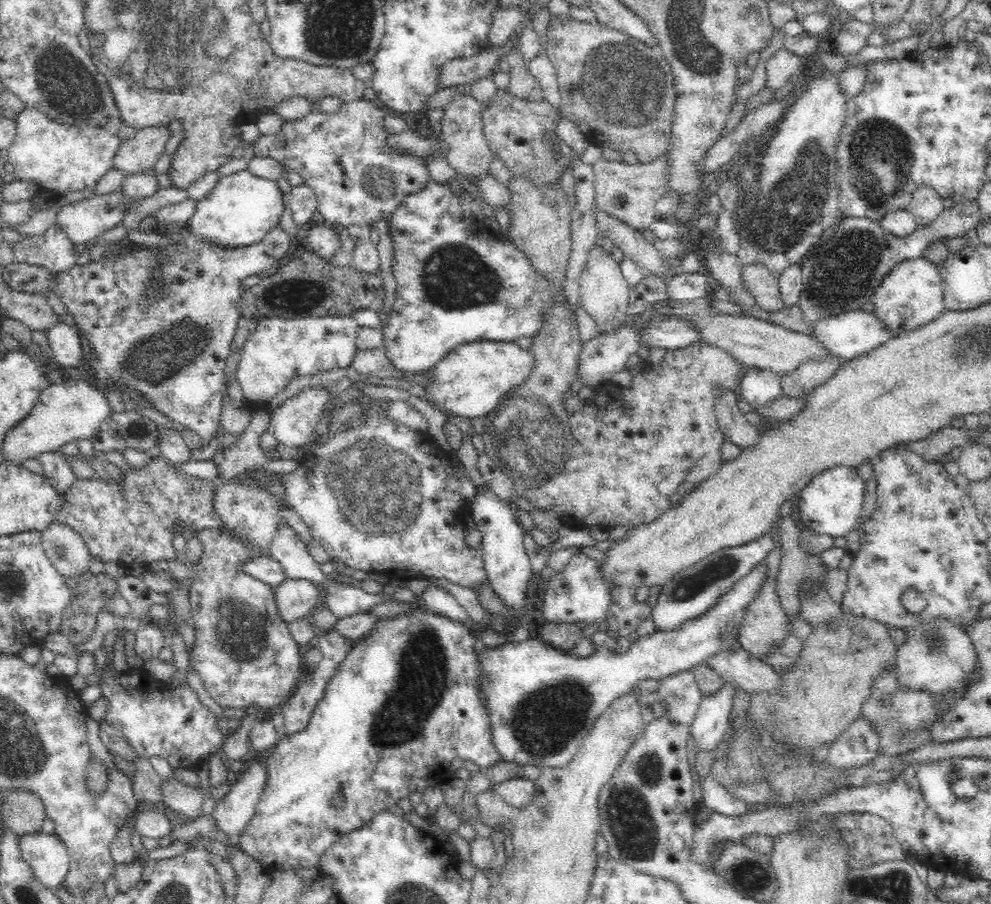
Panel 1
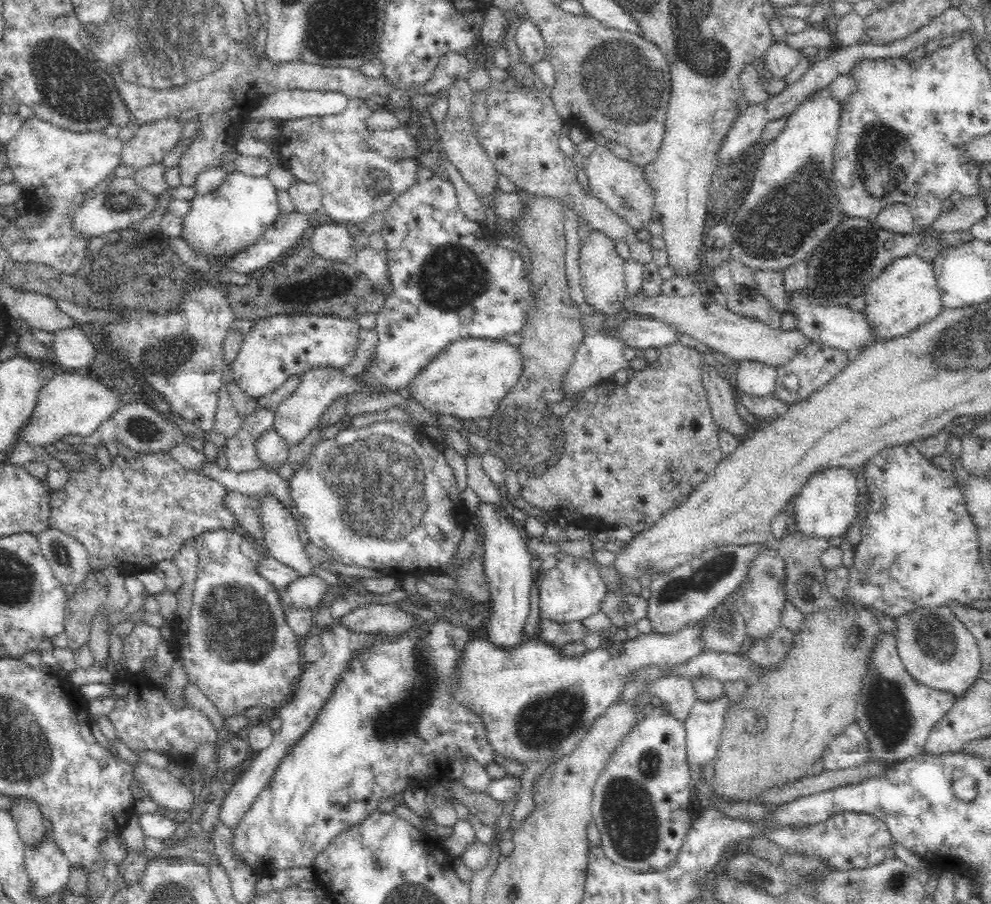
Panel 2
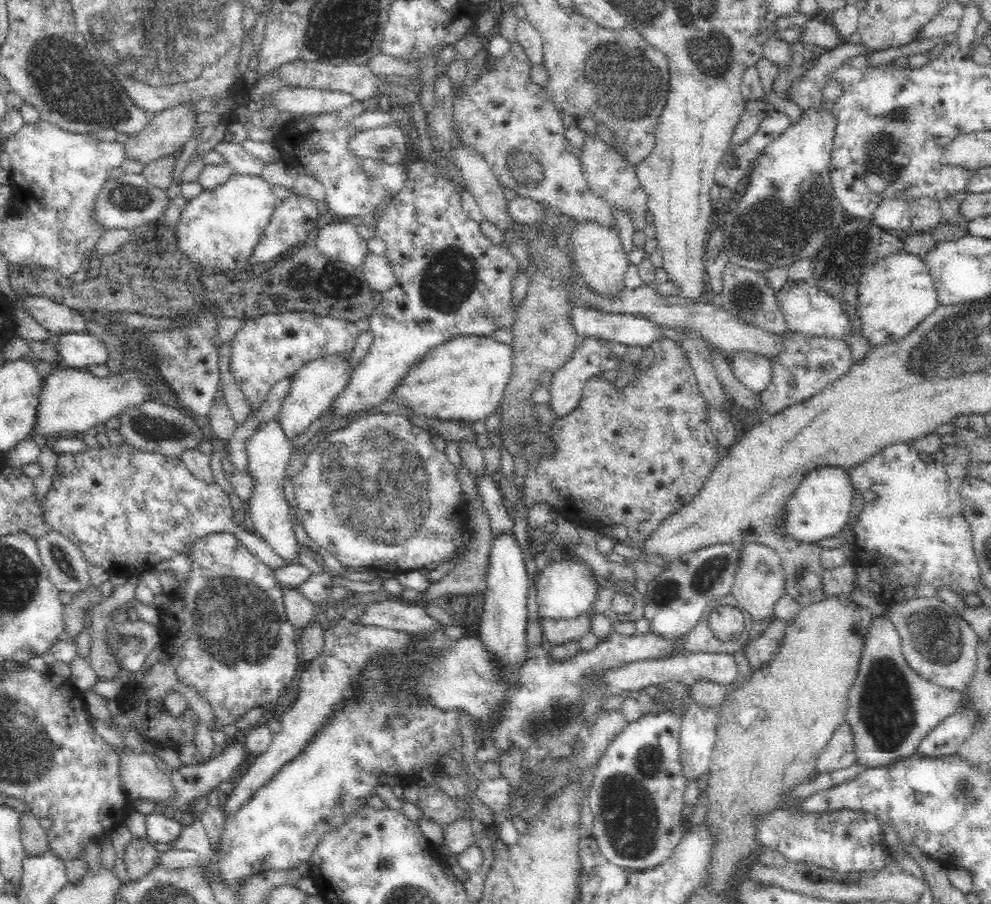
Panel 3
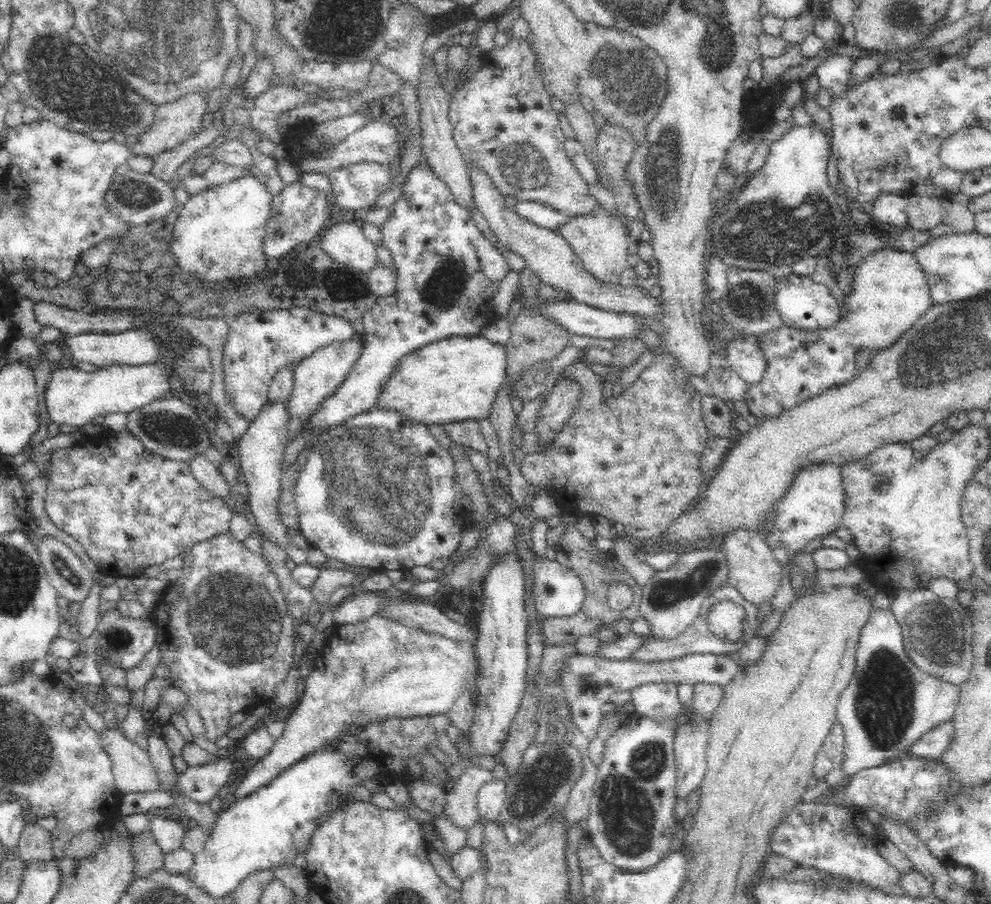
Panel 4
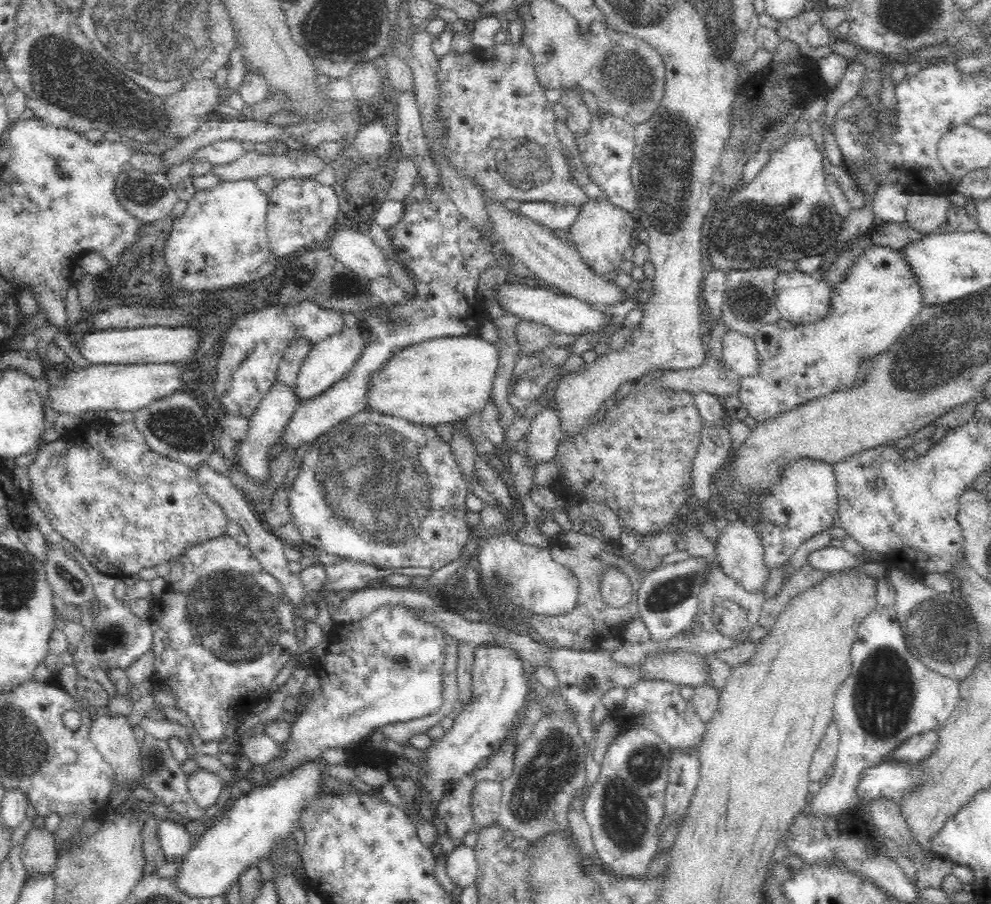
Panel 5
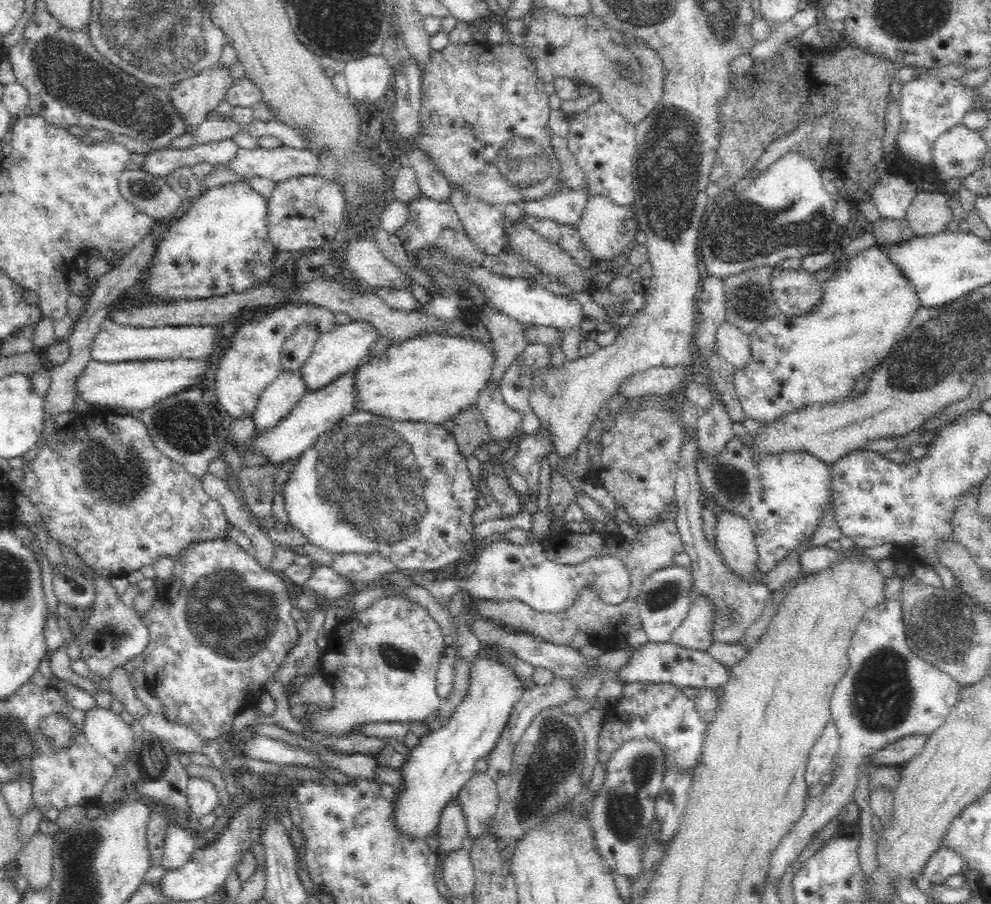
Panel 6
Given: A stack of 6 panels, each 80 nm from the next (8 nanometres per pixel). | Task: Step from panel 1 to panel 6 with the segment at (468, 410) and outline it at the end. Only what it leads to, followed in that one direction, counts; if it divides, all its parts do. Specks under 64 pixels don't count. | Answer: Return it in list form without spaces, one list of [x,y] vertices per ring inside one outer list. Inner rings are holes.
[[[440,334],[393,341],[351,374],[354,411],[394,421],[444,423],[478,400],[478,392],[492,378],[494,359],[480,342]]]

